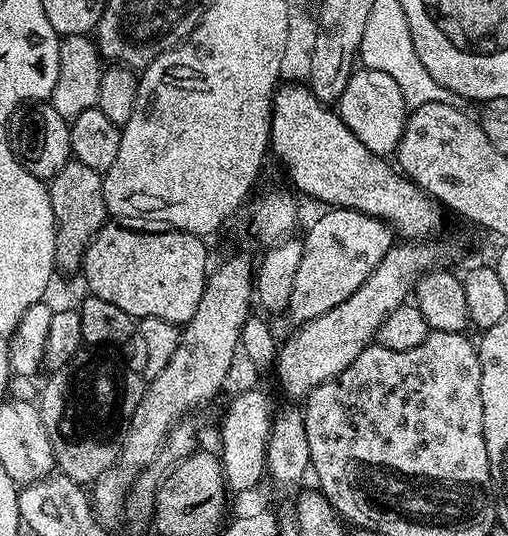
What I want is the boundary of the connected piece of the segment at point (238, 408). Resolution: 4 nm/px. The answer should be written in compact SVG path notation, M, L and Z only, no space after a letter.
M245 390L225 412L221 422L221 450L219 457L230 491L253 490L266 477L266 454L275 405L261 390Z

